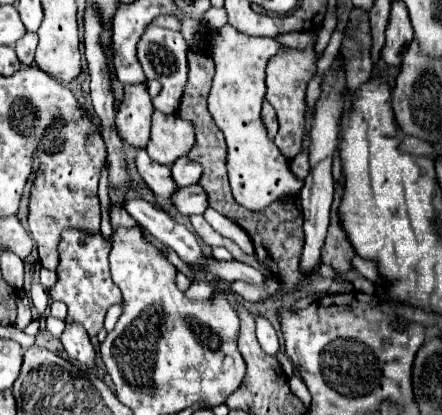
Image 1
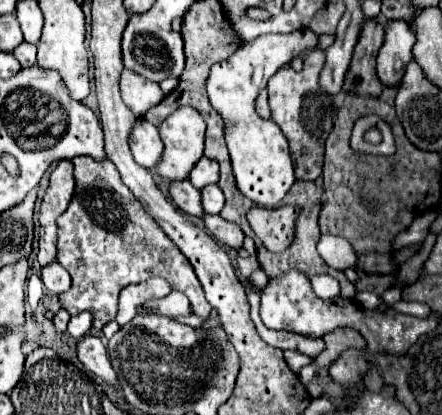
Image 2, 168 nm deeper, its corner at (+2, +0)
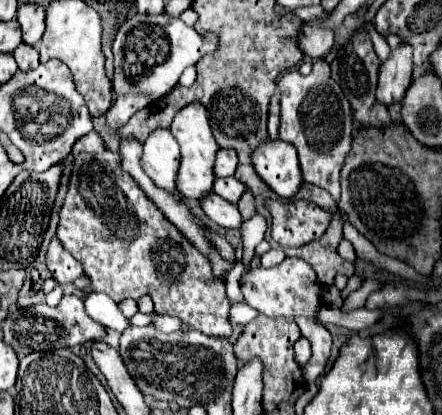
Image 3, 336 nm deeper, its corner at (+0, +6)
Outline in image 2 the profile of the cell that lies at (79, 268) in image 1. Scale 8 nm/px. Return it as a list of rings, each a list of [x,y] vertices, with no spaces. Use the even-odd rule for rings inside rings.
[[[78,156],[72,162],[76,190],[68,210],[58,218],[56,244],[56,262],[68,270],[72,288],[58,296],[60,306],[68,310],[70,316],[84,310],[90,312],[92,328],[102,330],[104,324],[114,320],[118,294],[124,286],[144,282],[148,276],[162,276],[174,290],[180,290],[190,298],[194,314],[206,318],[212,308],[204,298],[198,278],[194,276],[194,268],[190,268],[186,256],[182,256],[182,252],[178,252],[178,248],[162,236],[162,228],[146,216],[142,204],[138,204],[130,188],[122,184],[114,164],[98,164],[90,156]]]

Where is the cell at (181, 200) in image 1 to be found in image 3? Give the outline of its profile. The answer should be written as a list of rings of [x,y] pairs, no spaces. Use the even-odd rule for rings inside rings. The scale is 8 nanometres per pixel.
[[[230,176],[230,178],[218,178],[216,184],[214,184],[214,192],[218,196],[222,196],[224,200],[236,204],[240,200],[240,196],[244,194],[244,184],[238,178],[234,178],[234,176]]]

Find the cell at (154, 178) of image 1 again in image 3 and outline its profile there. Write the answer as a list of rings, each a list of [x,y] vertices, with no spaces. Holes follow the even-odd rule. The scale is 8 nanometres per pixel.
[[[214,192],[208,194],[206,198],[202,198],[200,200],[200,206],[202,206],[204,214],[212,222],[216,222],[218,226],[222,226],[222,228],[236,228],[236,230],[240,230],[240,226],[244,222],[242,216],[240,216],[238,206],[232,204],[232,202],[226,202],[224,198],[220,198]]]

